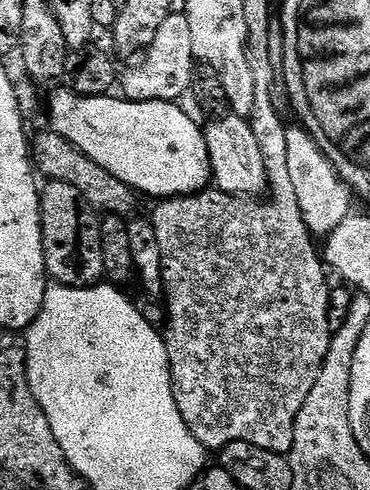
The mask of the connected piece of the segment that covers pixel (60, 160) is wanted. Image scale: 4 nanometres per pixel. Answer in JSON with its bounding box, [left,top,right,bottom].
[33,132,136,216]

